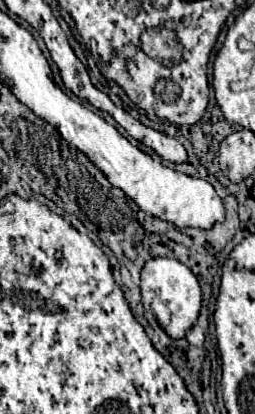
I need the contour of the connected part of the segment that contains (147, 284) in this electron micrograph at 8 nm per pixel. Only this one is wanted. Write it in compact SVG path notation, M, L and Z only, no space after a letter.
M151 258L141 270L141 296L145 310L151 310L151 302L159 300L171 310L171 322L165 326L165 332L171 338L183 338L187 330L197 322L201 310L201 288L195 274L175 258Z

